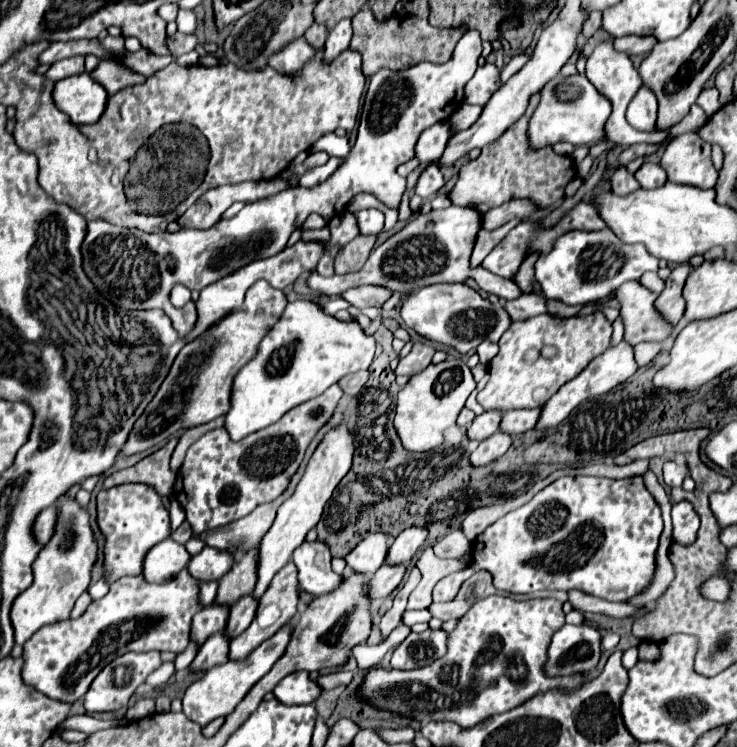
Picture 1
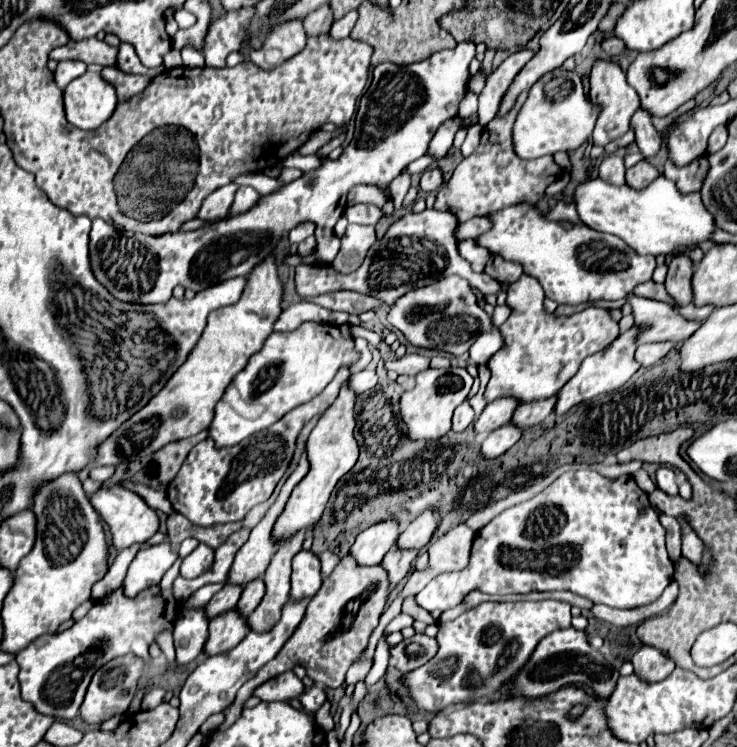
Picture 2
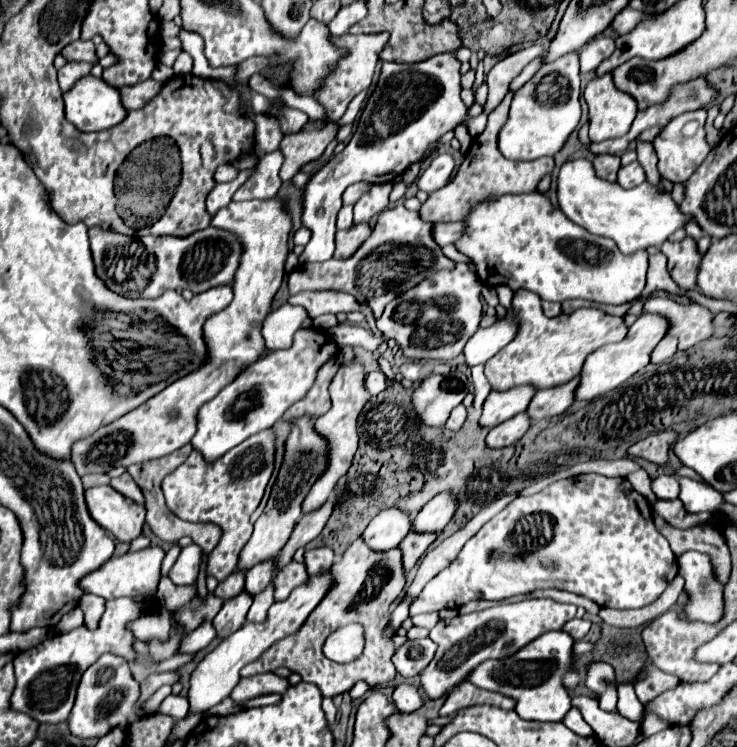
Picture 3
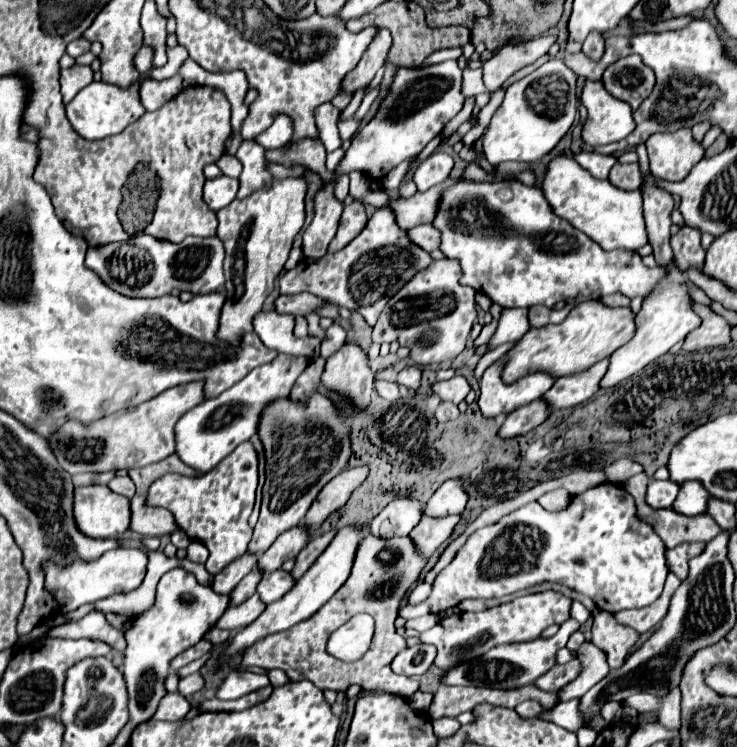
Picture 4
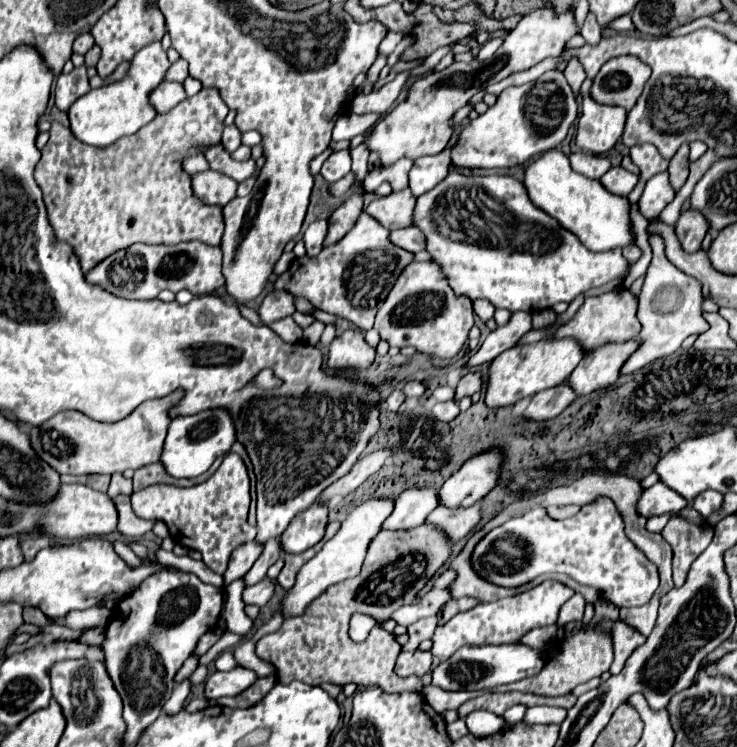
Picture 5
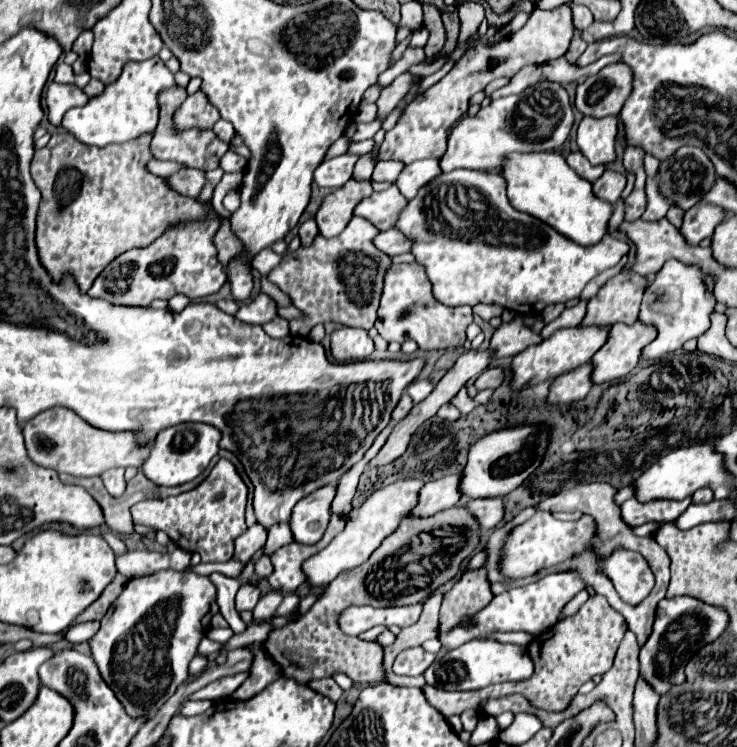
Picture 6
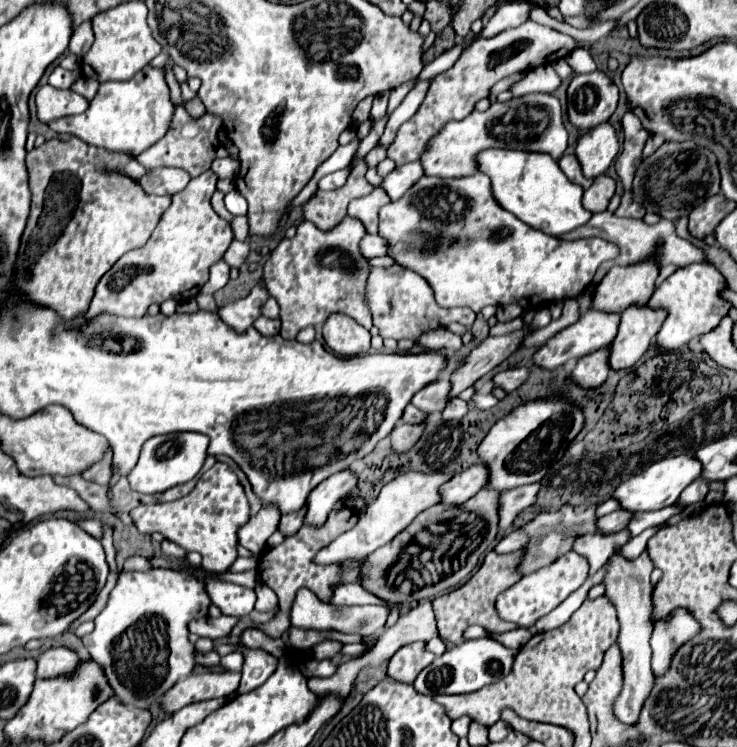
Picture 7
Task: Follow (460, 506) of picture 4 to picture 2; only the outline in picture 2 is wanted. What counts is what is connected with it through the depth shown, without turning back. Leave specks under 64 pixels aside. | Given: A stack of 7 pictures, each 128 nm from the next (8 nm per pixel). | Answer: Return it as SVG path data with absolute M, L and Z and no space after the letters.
M426 510L422 516L418 516L398 538L396 546L398 548L416 548L416 550L422 550L432 534L436 530L436 518L432 514L432 510Z

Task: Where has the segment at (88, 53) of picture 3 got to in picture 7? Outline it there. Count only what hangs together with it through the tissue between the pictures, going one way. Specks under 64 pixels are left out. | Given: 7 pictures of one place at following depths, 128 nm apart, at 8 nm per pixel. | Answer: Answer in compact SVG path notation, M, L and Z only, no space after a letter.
M84 22L84 24L80 24L80 26L74 30L74 34L72 34L72 38L70 38L70 52L74 52L78 58L82 58L82 56L90 50L92 42L94 42L92 24L90 24L90 22Z

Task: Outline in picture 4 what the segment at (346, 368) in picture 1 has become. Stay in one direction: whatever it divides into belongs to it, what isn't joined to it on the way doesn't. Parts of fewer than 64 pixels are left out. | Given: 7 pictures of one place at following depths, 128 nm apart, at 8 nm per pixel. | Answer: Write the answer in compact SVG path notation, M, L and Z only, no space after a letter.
M278 354L272 362L254 368L246 378L242 378L238 384L234 384L232 388L228 388L226 392L222 392L216 398L208 398L204 400L200 406L188 410L176 424L176 454L194 470L198 472L208 472L212 470L222 458L226 458L238 444L250 440L256 432L258 432L258 424L260 424L260 416L262 412L268 408L268 404L272 404L278 398L290 398L292 386L296 382L296 378L306 370L308 366L308 358L302 356L288 356L288 354Z

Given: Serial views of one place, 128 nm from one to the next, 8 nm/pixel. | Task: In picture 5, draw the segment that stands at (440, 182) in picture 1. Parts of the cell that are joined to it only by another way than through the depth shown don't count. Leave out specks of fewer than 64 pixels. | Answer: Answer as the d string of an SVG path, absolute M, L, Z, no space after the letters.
M448 148L434 156L422 156L414 162L414 168L410 170L410 190L414 196L422 196L424 192L432 190L444 176L448 174L450 160L448 160Z

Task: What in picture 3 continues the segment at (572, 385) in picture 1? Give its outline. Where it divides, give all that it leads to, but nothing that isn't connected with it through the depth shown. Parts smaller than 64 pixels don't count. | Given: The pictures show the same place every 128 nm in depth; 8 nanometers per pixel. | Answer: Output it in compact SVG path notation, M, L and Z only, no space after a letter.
M642 314L630 328L628 334L622 342L616 344L608 344L606 348L600 348L596 352L592 352L586 362L584 368L580 372L580 384L574 392L576 400L592 400L598 396L608 394L610 390L618 388L622 382L626 382L632 374L636 374L638 370L642 370L648 360L650 360L650 352L652 348L662 340L662 336L668 330L668 320L660 314Z

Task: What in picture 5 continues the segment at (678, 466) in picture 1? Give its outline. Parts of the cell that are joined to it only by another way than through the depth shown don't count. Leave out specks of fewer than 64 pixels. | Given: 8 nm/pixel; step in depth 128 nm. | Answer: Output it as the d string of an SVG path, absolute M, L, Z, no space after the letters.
M658 482L652 488L646 488L642 498L638 500L638 512L642 516L658 516L666 512L680 512L688 502L680 498L678 492L672 492L666 484Z

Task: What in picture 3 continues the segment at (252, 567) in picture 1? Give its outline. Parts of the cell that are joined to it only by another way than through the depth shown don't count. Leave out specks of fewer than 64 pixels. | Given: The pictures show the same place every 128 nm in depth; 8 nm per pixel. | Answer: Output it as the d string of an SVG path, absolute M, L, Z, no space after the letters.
M304 416L304 418L296 420L296 426L294 426L290 438L286 440L286 456L284 456L284 464L282 464L282 474L278 474L278 478L272 486L272 494L266 504L266 510L254 524L252 538L248 540L246 548L240 552L238 570L248 570L256 564L262 564L264 560L274 558L282 550L282 546L288 542L296 522L302 516L300 504L302 504L304 496L308 494L310 486L316 482L316 478L326 468L326 454L328 454L326 442L314 432L310 418Z

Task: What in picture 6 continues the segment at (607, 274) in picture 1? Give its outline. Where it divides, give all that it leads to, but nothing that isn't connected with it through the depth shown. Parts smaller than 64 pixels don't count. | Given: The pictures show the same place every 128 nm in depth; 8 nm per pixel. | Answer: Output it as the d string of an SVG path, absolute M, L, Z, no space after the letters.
M452 170L422 186L416 198L412 198L402 210L396 228L414 240L412 254L416 256L416 262L426 268L434 286L434 296L442 304L500 304L502 308L514 310L522 316L532 316L536 312L536 304L538 312L542 312L550 304L578 298L594 276L616 266L628 252L628 244L614 236L604 236L604 240L594 246L580 246L574 240L560 236L552 226L508 204L506 184L500 174L476 170Z

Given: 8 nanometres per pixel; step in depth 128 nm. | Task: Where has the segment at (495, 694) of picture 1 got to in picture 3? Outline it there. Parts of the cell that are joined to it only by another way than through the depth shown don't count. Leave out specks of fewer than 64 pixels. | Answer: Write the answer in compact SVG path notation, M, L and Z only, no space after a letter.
M550 598L522 600L512 604L498 604L472 614L458 614L450 620L440 620L432 630L430 638L438 644L434 660L420 674L420 684L428 700L446 696L456 684L468 678L468 672L484 660L504 660L516 654L520 648L536 640L548 630L560 630L568 620L576 616L574 604L560 604Z

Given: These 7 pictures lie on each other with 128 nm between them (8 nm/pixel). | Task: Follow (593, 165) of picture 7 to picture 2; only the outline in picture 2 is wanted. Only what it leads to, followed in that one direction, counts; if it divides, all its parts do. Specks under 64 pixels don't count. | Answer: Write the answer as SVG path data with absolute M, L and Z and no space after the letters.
M598 58L590 72L590 98L602 106L602 112L598 116L592 142L594 146L606 146L608 142L624 136L630 130L630 116L640 106L640 98L636 96L636 90L626 82L626 72L620 68L620 64L612 60Z

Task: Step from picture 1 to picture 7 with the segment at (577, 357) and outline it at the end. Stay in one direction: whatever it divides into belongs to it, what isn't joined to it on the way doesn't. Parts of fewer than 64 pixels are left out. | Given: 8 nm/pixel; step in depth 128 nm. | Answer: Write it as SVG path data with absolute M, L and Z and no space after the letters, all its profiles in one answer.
M654 260L616 266L608 270L602 282L596 286L592 296L592 308L600 312L620 314L632 304L644 304L654 292L654 280L658 276L658 266Z

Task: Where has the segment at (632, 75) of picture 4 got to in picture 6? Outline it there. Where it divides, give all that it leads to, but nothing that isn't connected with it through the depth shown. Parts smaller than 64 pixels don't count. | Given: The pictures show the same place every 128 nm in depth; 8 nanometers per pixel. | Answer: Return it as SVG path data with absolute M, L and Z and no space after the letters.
M624 62L604 66L576 90L576 108L584 116L618 116L632 92L632 68Z

